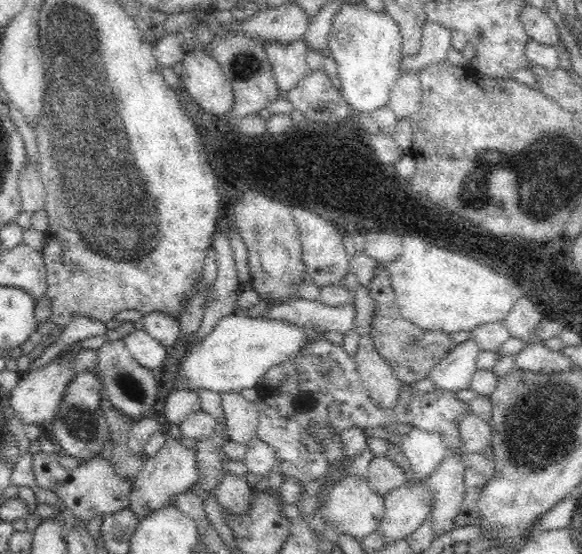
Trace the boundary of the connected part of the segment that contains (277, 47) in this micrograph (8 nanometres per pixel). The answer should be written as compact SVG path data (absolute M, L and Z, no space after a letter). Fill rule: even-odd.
M260 40L260 45L271 64L281 96L294 88L300 78L306 77L310 73L306 65L309 50L304 40L294 42Z

